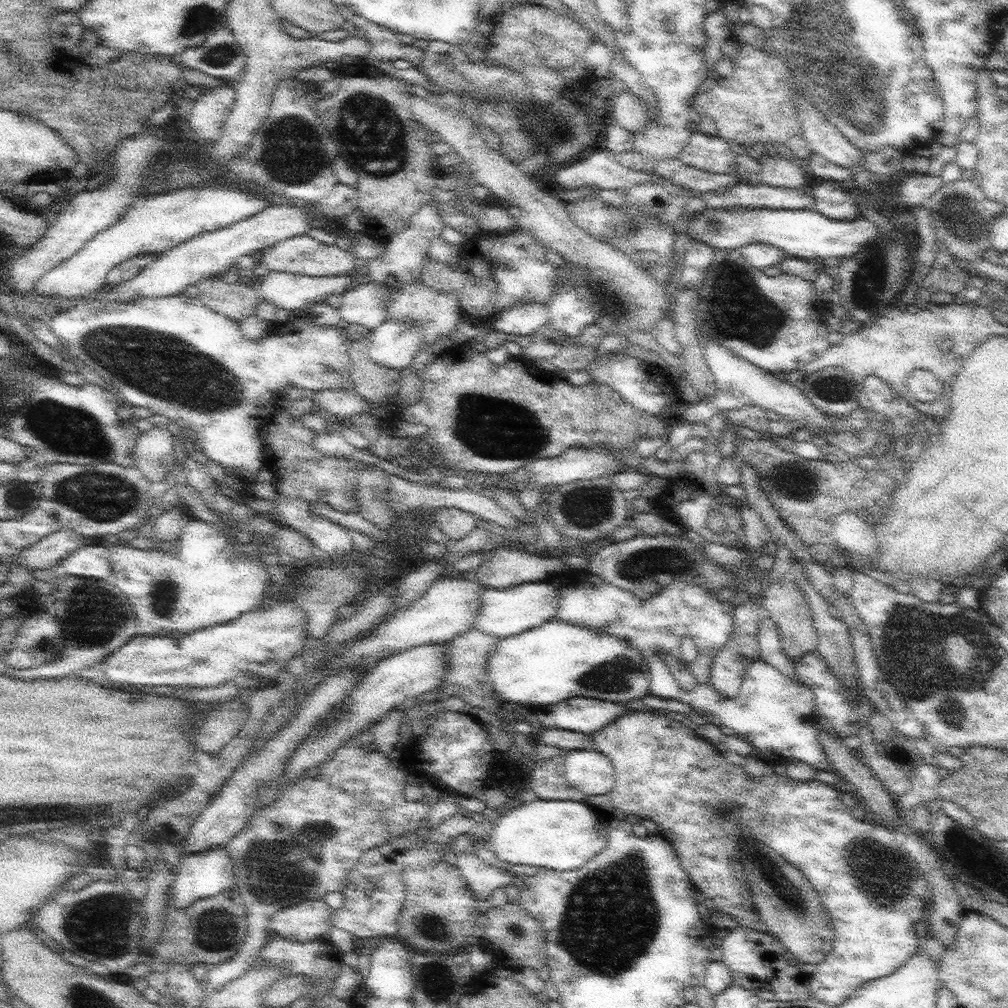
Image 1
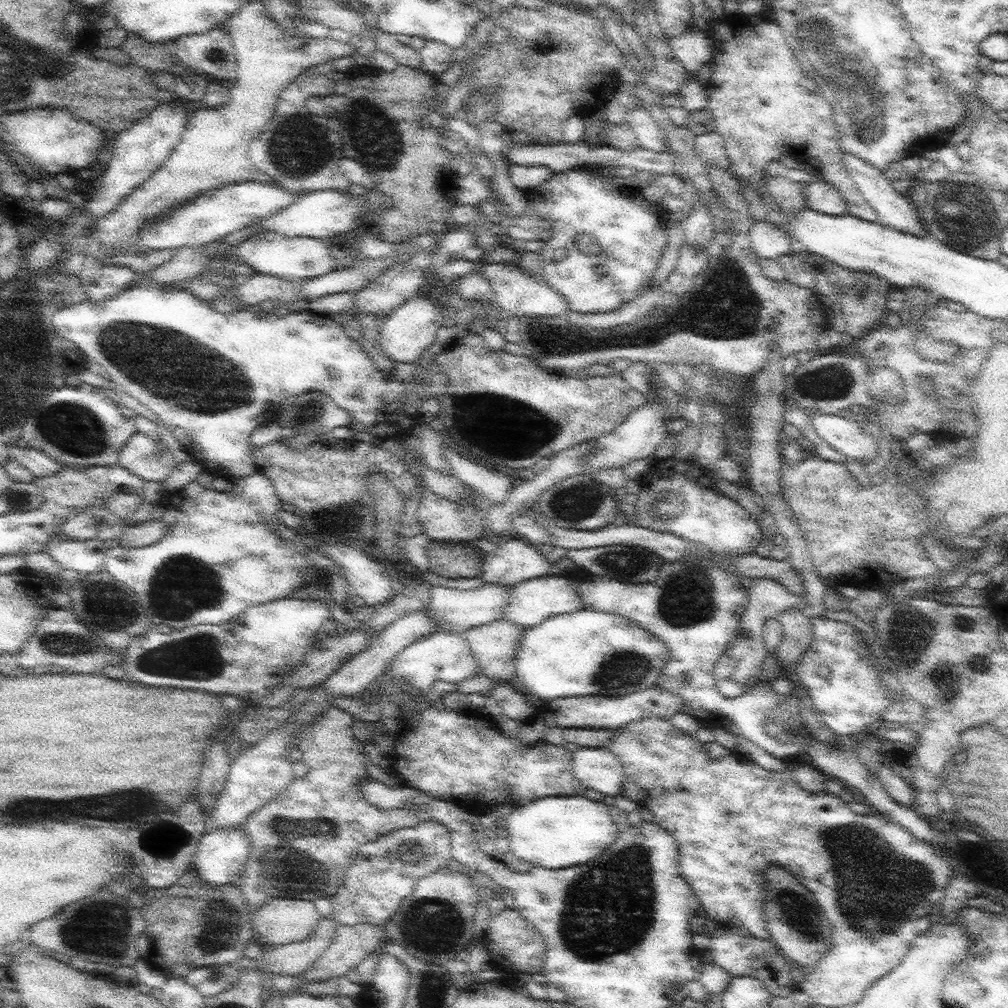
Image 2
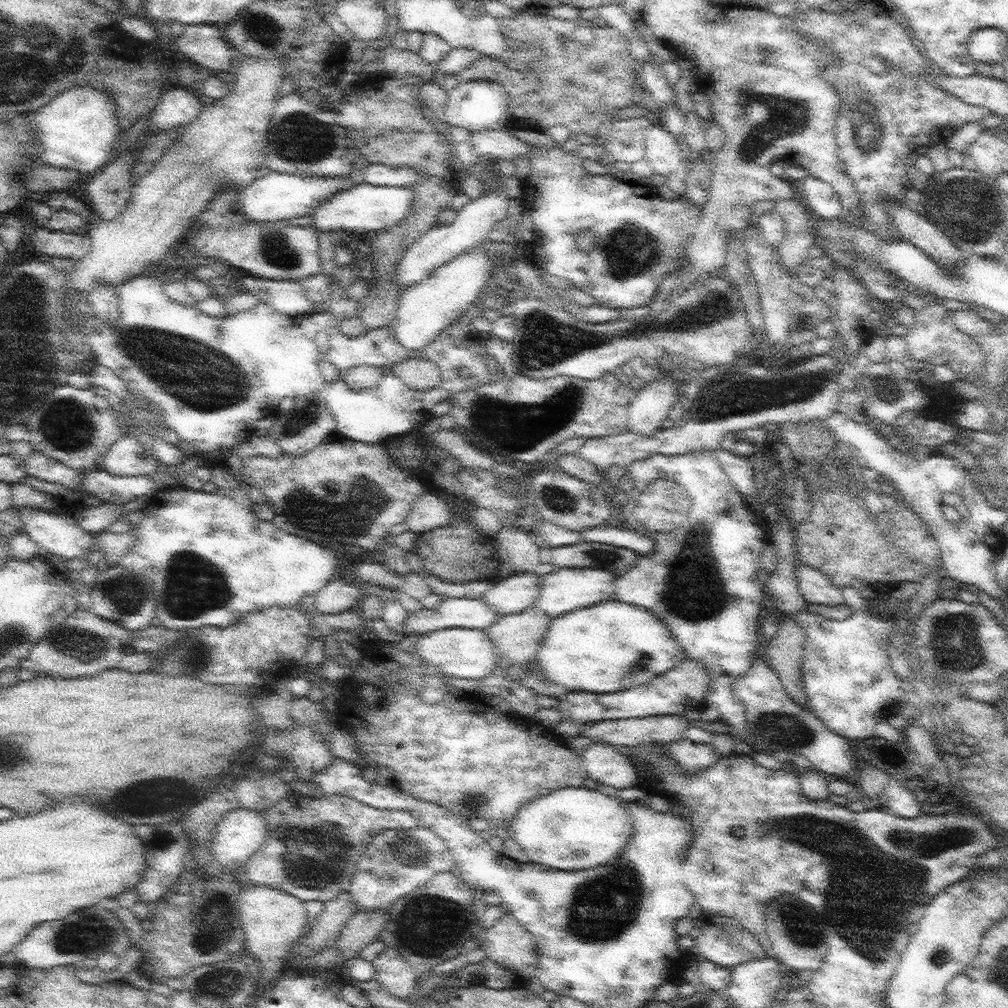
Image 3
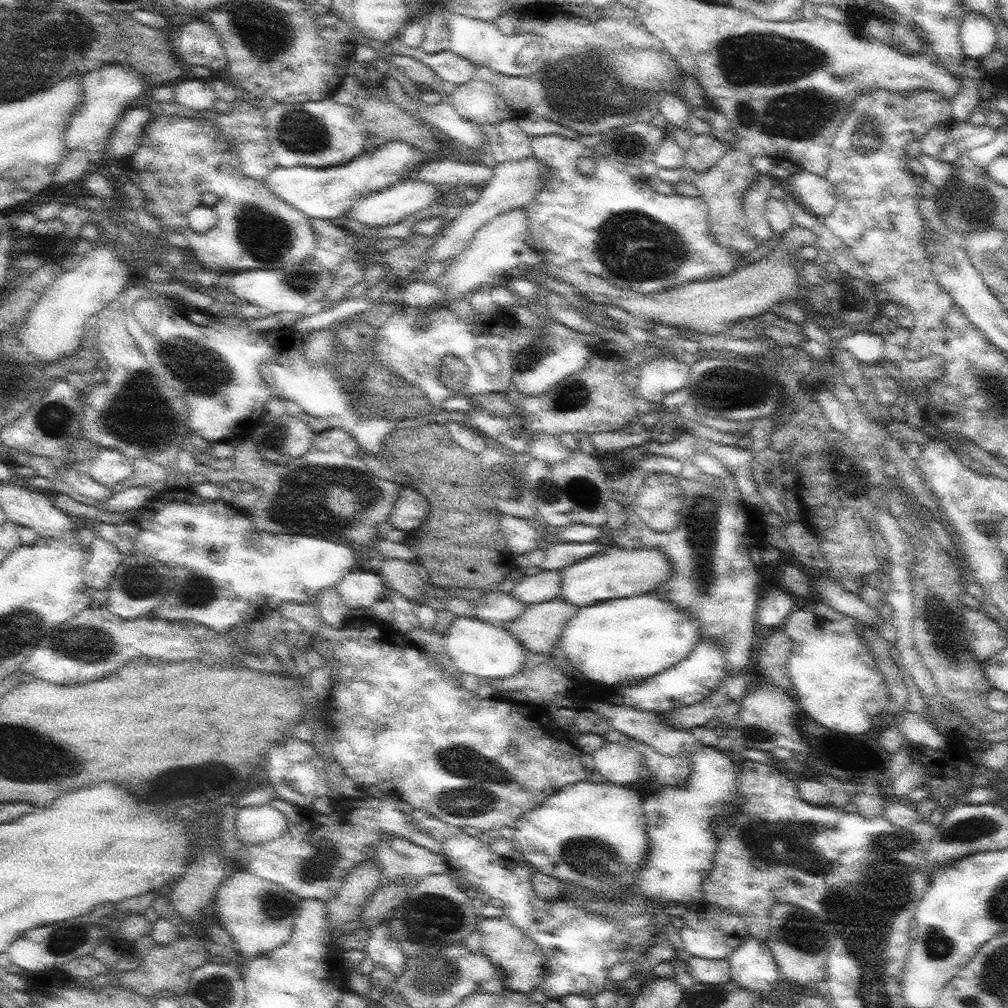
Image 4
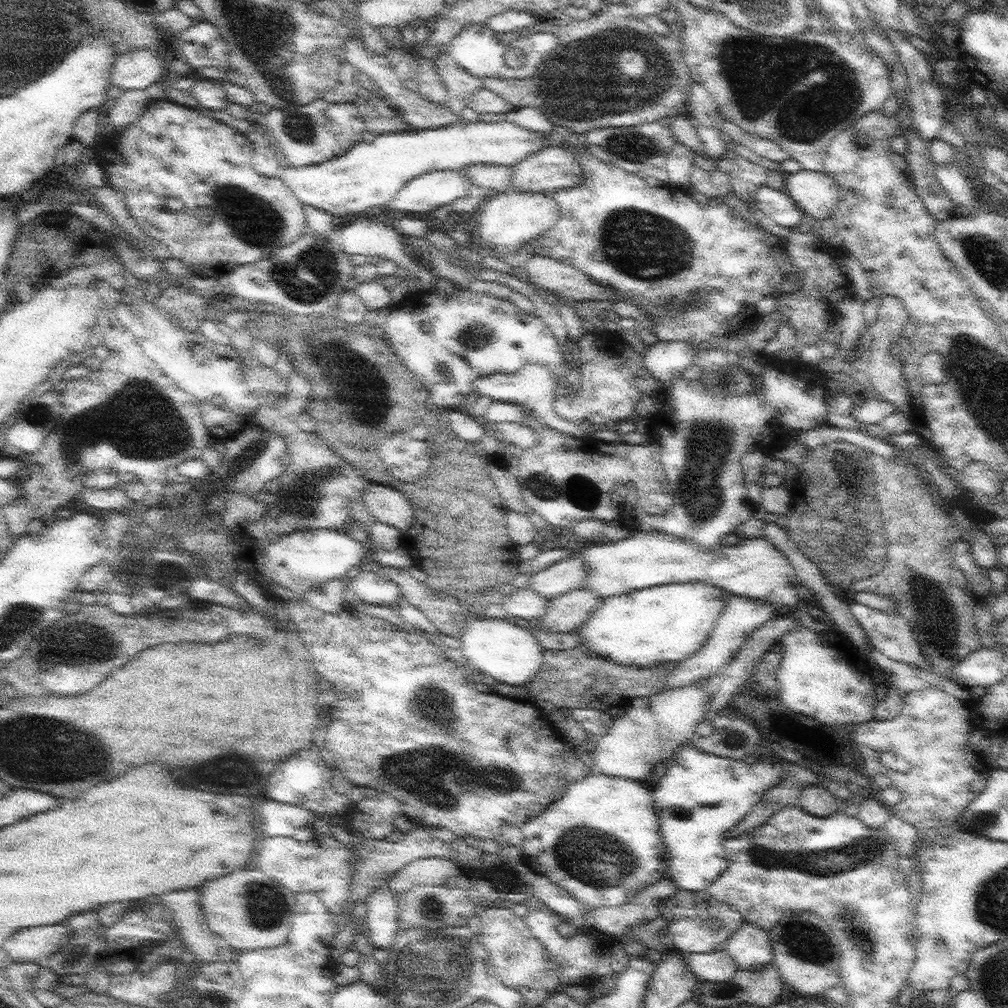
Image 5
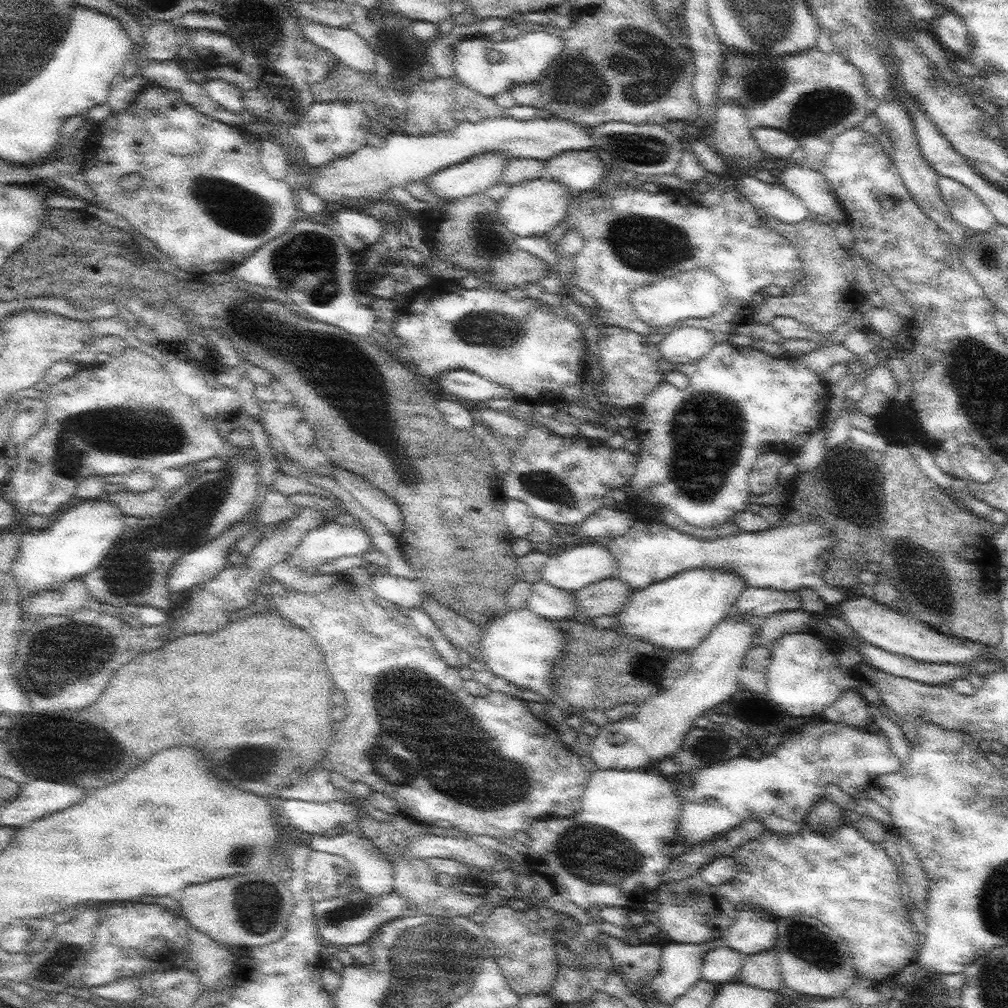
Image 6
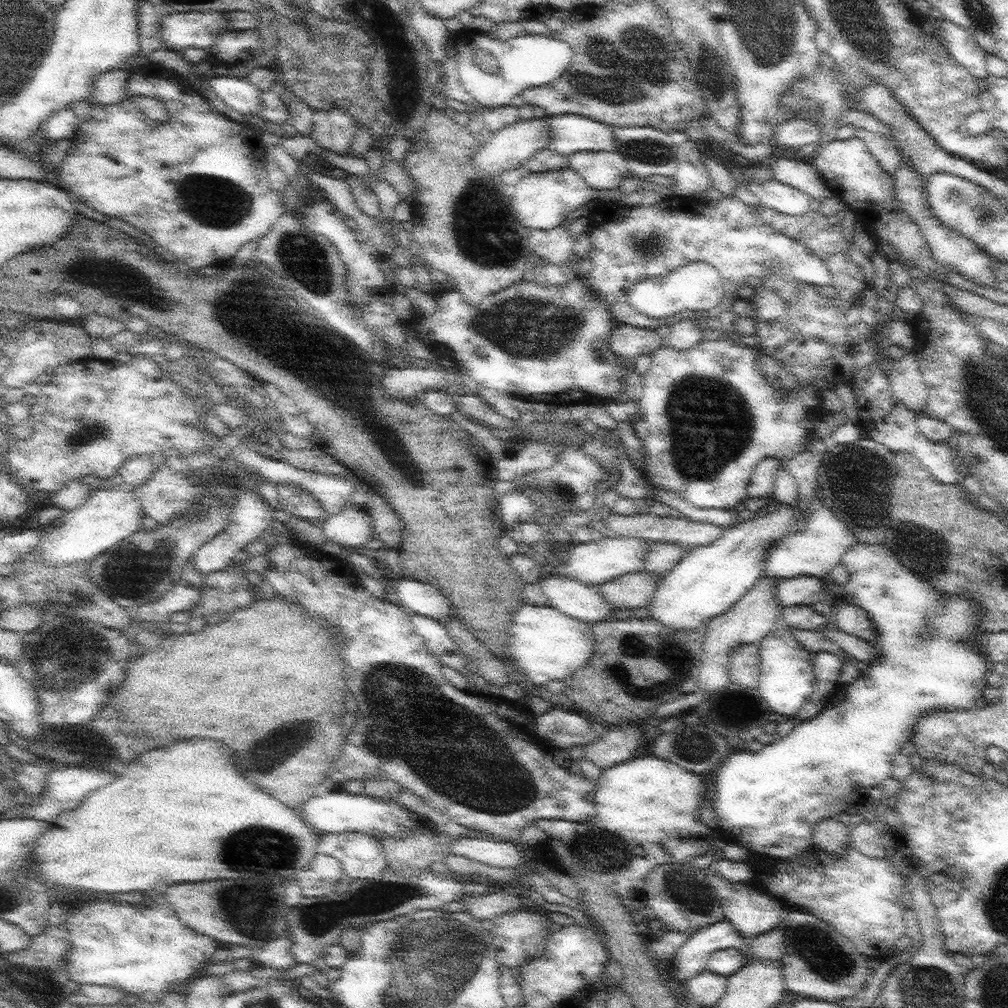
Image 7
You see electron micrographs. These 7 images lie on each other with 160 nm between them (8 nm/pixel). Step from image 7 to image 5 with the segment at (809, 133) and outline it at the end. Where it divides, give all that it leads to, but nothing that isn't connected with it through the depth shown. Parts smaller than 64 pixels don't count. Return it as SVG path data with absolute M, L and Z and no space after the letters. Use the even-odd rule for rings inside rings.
M725 120L723 122L723 132L729 134L729 138L732 138L732 140L735 140L740 145L754 151L756 155L762 158L779 164L789 158L788 152L786 152L776 140L762 138L762 136L752 134L751 132L740 128L731 120Z

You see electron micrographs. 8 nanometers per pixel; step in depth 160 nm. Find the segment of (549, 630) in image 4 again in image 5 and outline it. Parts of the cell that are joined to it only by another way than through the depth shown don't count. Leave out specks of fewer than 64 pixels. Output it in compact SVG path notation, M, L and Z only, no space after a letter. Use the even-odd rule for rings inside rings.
M582 587L571 590L550 599L547 613L541 616L538 622L558 633L577 631L595 613L602 601L603 598L592 589Z

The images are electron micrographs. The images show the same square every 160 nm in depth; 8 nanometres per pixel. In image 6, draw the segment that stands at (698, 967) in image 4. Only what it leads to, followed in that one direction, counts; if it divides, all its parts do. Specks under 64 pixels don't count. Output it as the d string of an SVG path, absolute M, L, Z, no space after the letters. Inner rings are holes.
M725 943L718 944L704 957L702 979L710 982L728 982L741 974L745 956Z

